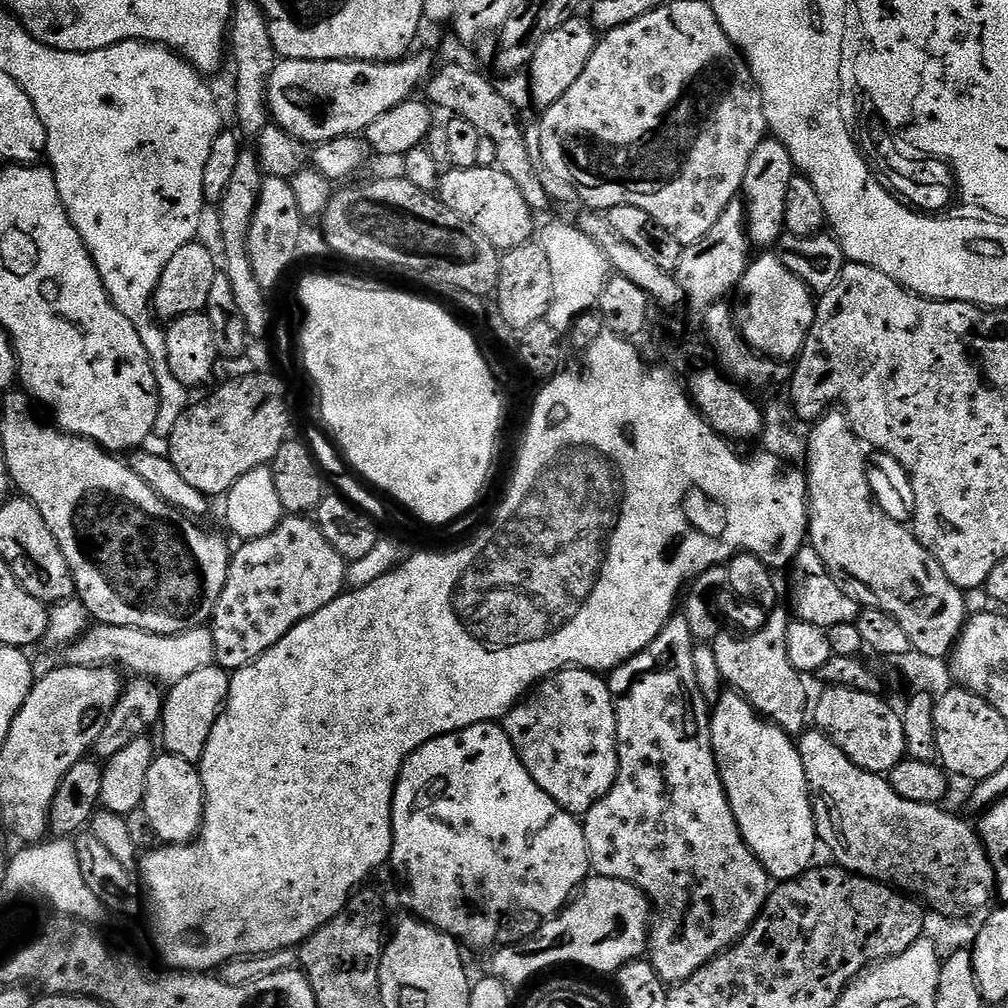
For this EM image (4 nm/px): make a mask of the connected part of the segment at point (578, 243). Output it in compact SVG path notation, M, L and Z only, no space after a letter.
M575 223L548 224L539 229L538 242L546 250L546 258L550 258L550 278L554 282L554 290L548 301L547 321L554 330L561 334L579 318L583 312L597 307L600 295L610 279L610 267L606 254L594 242L594 238L586 238Z

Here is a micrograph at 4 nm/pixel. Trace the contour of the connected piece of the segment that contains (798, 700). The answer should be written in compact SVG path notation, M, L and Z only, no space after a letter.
M777 606L768 613L768 621L756 633L745 635L737 644L720 644L716 642L712 644L714 650L714 658L718 658L718 670L720 671L721 681L731 691L740 693L741 696L747 698L750 706L754 706L754 710L760 713L766 720L771 720L788 733L789 736L796 738L805 731L806 725L810 720L810 696L808 700L808 688L804 685L805 677L794 670L794 666L790 666L790 658L786 654L786 636L788 634L788 626L790 623L790 612L787 607Z

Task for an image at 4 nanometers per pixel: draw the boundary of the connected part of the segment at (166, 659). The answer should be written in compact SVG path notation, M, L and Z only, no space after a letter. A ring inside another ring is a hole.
M95 623L83 635L66 646L61 653L45 650L32 660L32 677L41 680L54 670L65 665L71 667L99 667L114 665L126 667L132 674L153 679L163 687L176 685L195 670L208 666L215 661L213 634L209 627L192 628L178 635L160 636L140 628L114 626ZM62 654L63 660L60 660Z

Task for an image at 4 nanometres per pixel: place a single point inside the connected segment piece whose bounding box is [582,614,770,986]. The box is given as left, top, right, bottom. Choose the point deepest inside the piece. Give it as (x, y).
(666, 827)

